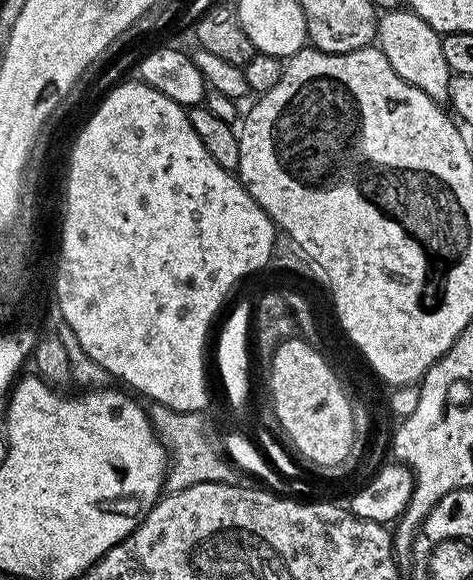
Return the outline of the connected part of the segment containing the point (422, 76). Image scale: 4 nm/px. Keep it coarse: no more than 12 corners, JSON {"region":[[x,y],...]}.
{"region":[[394,16],[388,64],[433,102],[450,101],[446,39],[417,16]]}

